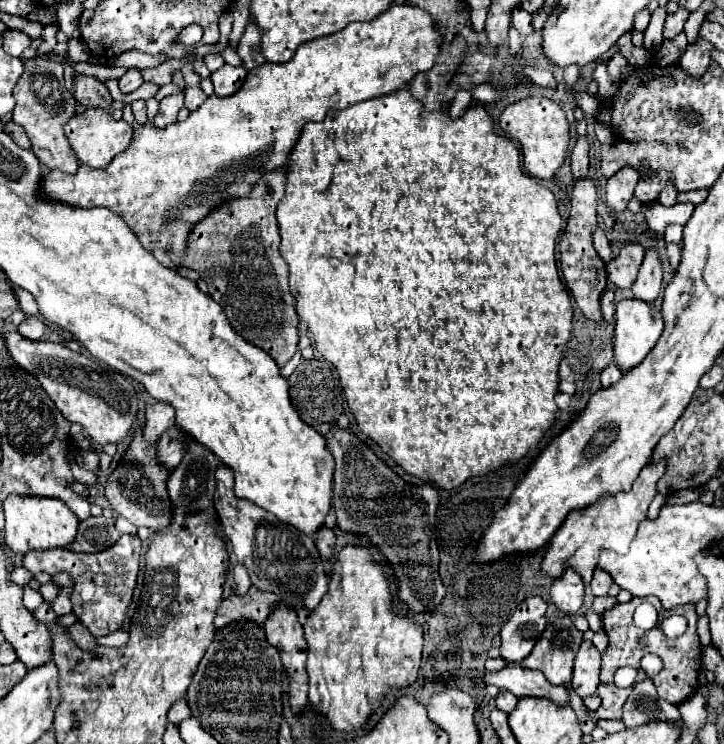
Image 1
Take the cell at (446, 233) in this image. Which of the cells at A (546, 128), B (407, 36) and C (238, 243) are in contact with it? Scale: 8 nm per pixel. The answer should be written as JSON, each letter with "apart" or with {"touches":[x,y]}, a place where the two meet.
{"A":{"touches":[520,157]},"B":{"touches":[337,109]},"C":{"touches":[280,251]}}

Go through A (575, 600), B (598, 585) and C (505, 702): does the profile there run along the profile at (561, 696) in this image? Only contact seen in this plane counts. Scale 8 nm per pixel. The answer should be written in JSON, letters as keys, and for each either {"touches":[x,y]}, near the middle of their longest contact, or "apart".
{"A":"apart","B":"apart","C":{"touches":[510,692]}}

